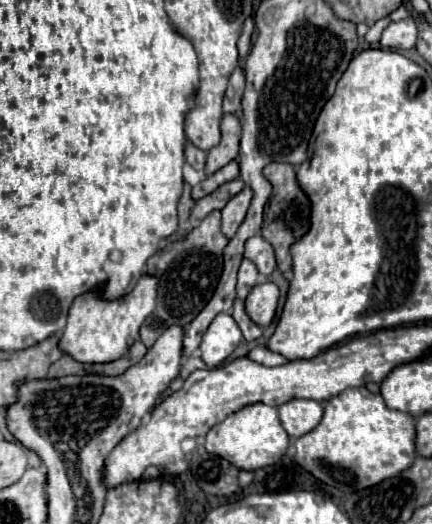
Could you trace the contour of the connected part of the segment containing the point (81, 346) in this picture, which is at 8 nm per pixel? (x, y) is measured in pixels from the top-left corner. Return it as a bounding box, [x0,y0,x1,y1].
[59,275,157,363]

